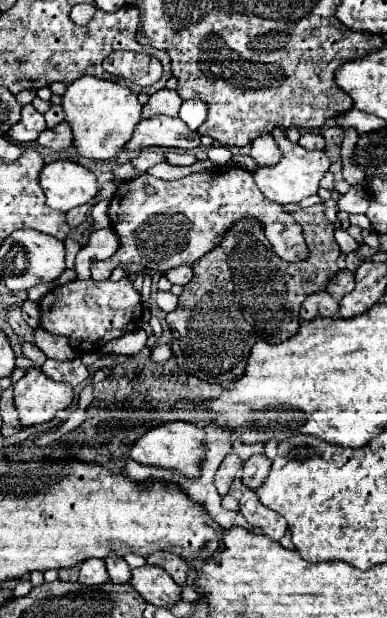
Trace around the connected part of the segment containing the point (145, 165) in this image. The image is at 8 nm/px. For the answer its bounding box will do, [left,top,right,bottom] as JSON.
[130,149,166,173]

